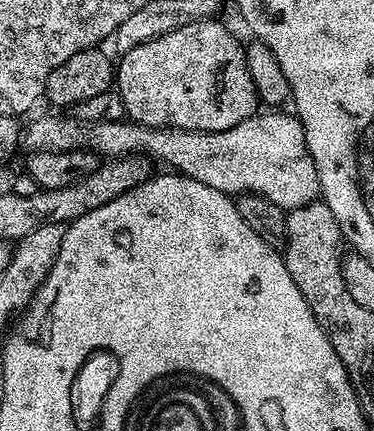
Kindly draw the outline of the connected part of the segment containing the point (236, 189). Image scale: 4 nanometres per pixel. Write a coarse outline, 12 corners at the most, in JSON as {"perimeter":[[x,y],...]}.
{"perimeter":[[42,115],[31,151],[144,155],[288,212],[319,198],[297,115],[223,131]]}

